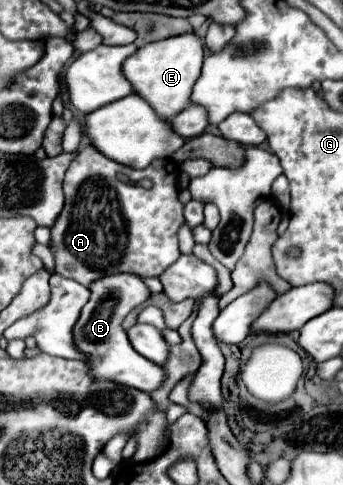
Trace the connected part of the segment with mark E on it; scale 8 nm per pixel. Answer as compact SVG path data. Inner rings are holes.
M189 32L157 40L139 48L123 64L123 74L127 76L127 80L131 80L135 92L141 94L161 116L173 118L191 104L191 90L201 74L203 58L205 58L205 44L195 32Z

